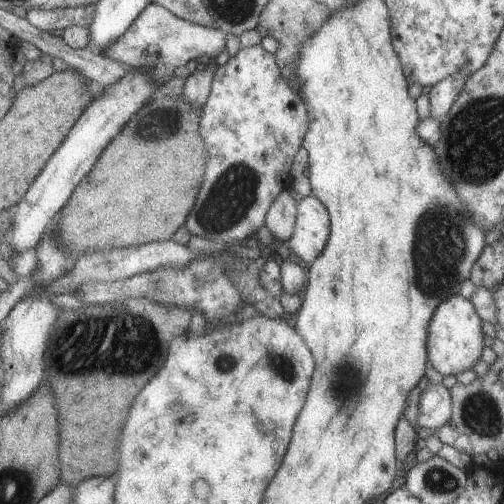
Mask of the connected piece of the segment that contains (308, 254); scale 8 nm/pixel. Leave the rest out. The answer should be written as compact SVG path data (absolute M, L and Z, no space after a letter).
M310 194L297 202L297 217L292 238L287 245L292 255L303 264L312 264L322 251L331 233L329 212L323 202Z

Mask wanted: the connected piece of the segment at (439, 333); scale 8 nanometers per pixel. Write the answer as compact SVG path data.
M456 295L444 300L436 308L428 327L426 341L428 362L444 377L452 374L456 376L465 370L472 370L482 358L482 350L485 347L482 322L482 318L478 316L476 308L469 299Z

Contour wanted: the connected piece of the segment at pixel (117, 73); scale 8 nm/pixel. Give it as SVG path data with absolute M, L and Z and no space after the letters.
M92 48L81 49L78 65L82 74L99 84L102 88L116 84L131 68L102 56Z

